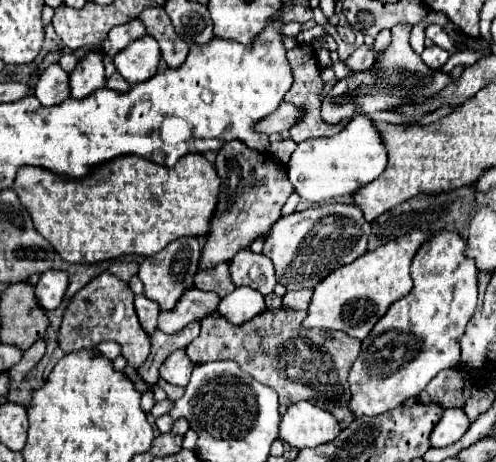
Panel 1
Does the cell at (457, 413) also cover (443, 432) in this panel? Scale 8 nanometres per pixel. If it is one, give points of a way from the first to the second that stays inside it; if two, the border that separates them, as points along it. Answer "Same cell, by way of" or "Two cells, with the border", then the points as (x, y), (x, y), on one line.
Same cell, by way of (451, 423)

